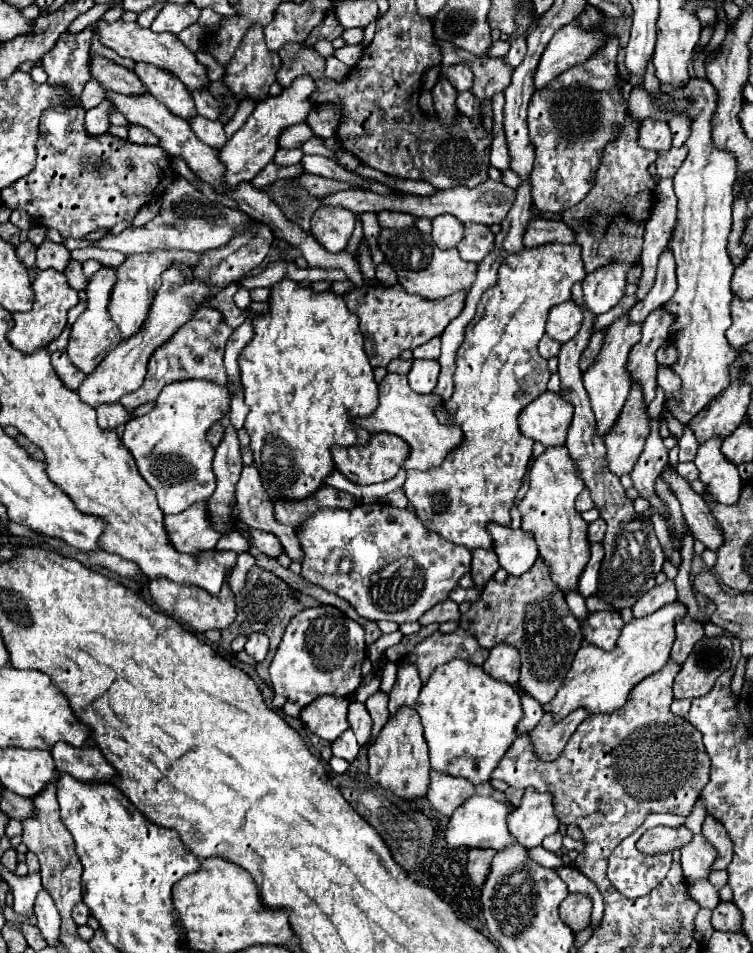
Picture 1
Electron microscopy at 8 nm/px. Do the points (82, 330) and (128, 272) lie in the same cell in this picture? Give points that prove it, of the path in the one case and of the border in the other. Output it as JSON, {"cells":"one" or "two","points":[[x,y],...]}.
{"cells":"two","points":[[116,269],[117,282],[111,293],[108,310],[115,325],[120,329],[123,339]]}

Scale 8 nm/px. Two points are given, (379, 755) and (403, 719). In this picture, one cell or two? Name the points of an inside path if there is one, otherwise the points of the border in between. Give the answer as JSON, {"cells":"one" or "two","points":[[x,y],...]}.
{"cells":"one","points":[[381,752]]}

